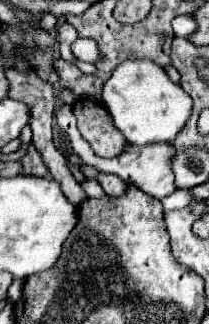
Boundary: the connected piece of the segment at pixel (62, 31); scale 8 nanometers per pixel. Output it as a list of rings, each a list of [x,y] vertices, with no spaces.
[[[67,22],[61,26],[56,26],[56,28],[58,31],[57,41],[59,43],[59,50],[62,58],[68,60],[68,62],[74,62],[74,56],[72,56],[72,52],[70,52],[69,45],[78,38],[77,31]]]

